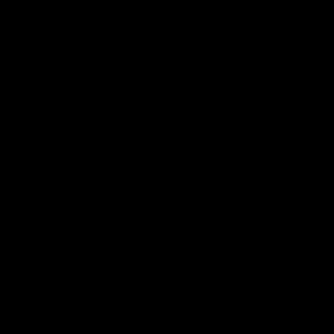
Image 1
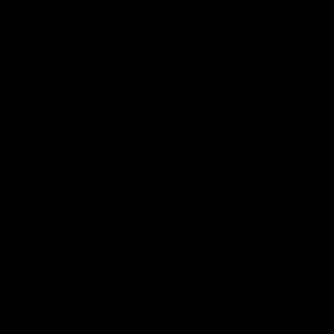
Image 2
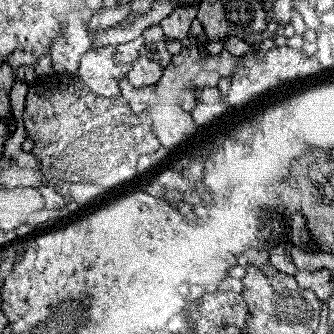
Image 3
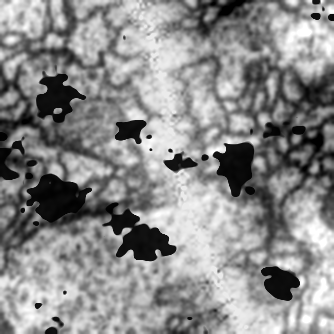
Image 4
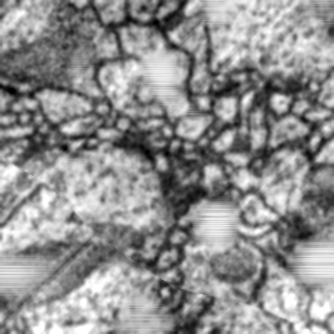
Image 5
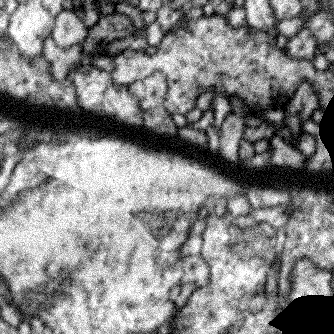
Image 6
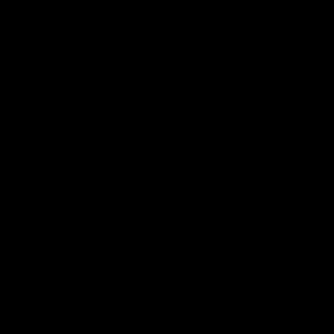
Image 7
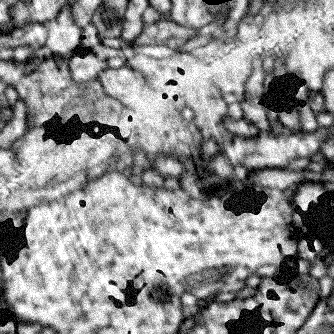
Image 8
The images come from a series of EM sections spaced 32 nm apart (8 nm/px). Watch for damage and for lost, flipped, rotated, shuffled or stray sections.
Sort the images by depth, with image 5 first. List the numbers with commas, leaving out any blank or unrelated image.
5, 3, 6, 4, 8

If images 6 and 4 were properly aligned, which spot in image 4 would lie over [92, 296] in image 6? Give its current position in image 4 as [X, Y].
[91, 328]

